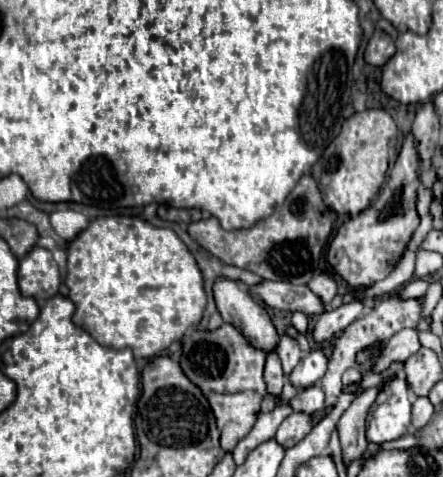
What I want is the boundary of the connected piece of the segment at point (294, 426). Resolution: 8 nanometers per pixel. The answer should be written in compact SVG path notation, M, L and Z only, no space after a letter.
M294 411L292 415L288 415L282 425L278 427L278 433L276 433L276 441L290 449L294 447L298 441L302 441L308 433L312 431L312 415L308 413L302 413L302 411Z

